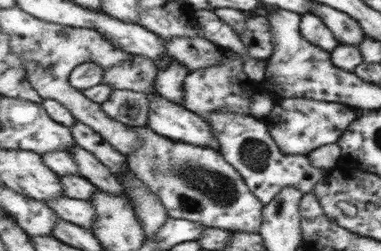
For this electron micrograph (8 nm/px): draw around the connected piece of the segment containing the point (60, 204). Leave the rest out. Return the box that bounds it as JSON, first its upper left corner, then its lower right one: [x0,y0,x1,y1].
[45,197,95,229]

